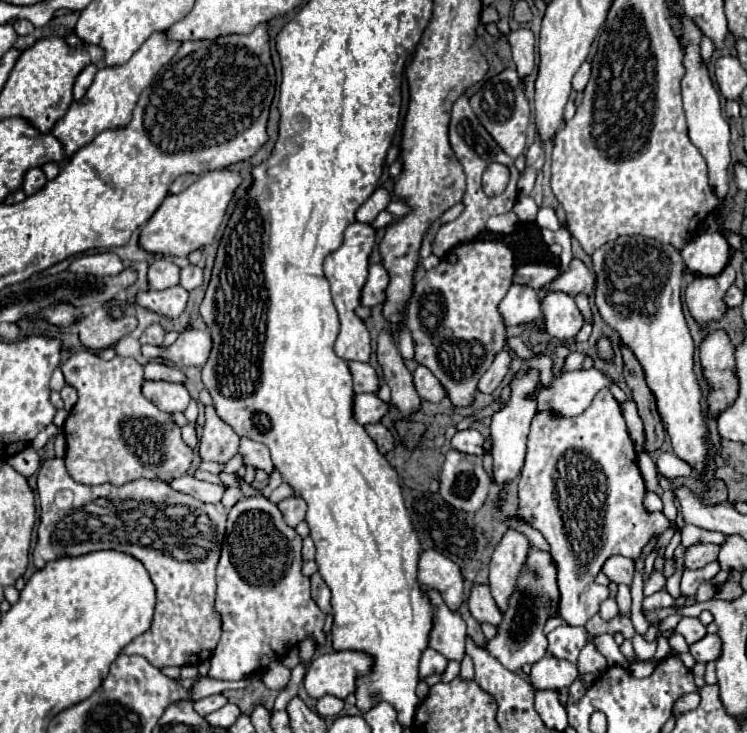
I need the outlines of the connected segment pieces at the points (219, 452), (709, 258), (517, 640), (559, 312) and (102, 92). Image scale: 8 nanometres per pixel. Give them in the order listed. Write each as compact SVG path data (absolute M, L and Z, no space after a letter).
M205 408L205 426L199 440L199 456L207 462L229 462L239 448L239 436L213 410Z
M719 232L699 234L681 250L687 270L701 276L717 276L729 262L729 254L729 242Z
M539 548L529 550L515 590L509 598L509 608L505 610L503 620L497 626L497 636L491 638L485 646L485 650L497 660L507 660L507 670L511 672L519 672L525 664L535 664L547 654L547 636L543 634L543 626L549 618L557 616L559 590L555 572L557 570L549 552Z
M547 294L541 304L541 310L545 314L547 332L557 340L573 340L583 326L583 316L575 300L567 294Z
M155 32L153 36L149 36L143 42L143 46L131 56L129 62L125 62L121 66L99 68L99 72L95 74L95 80L93 80L91 88L87 90L87 94L83 96L83 100L73 102L69 112L51 130L53 136L57 136L61 140L61 144L65 146L65 154L73 156L77 150L87 146L103 130L125 126L131 120L131 112L139 100L139 94L151 84L151 80L161 70L161 66L165 66L177 54L179 46L181 46L181 42L169 40L165 32Z

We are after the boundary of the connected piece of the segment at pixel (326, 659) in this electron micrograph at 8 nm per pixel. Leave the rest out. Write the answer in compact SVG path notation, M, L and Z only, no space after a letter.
M343 650L323 654L311 660L303 686L311 698L321 698L327 694L345 698L355 692L355 676L367 674L371 664L371 656L363 652Z

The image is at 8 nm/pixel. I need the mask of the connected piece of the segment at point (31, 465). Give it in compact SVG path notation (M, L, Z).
M31 446L25 448L23 452L11 456L7 462L13 464L13 468L15 468L19 474L23 474L25 478L33 476L33 474L39 470L39 466L41 466L41 458L39 458L39 454L37 454Z

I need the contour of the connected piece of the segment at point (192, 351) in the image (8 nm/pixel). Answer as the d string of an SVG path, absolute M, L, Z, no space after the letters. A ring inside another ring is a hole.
M187 330L187 332L181 332L177 342L169 348L143 344L141 354L147 360L149 358L157 358L157 360L167 358L173 364L177 364L179 368L187 368L187 366L203 366L205 360L209 358L211 346L213 346L213 342L209 336L209 330Z

